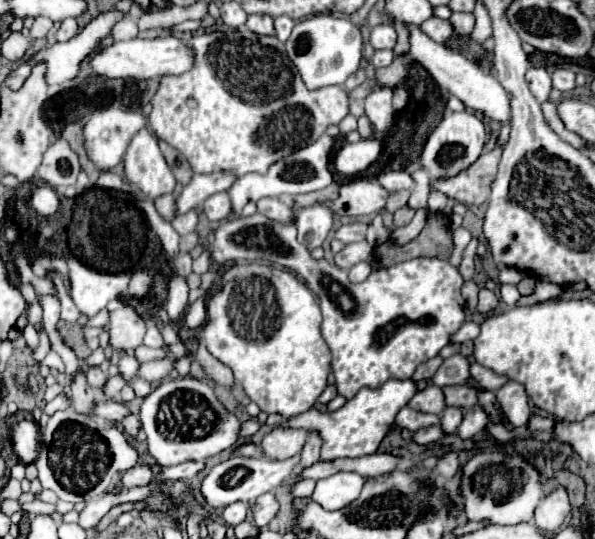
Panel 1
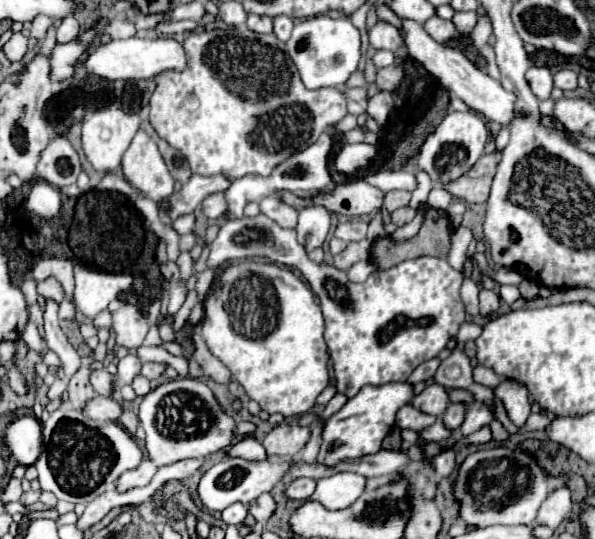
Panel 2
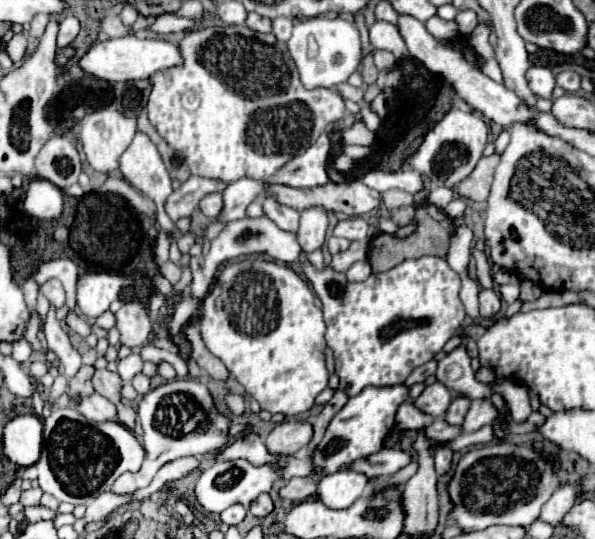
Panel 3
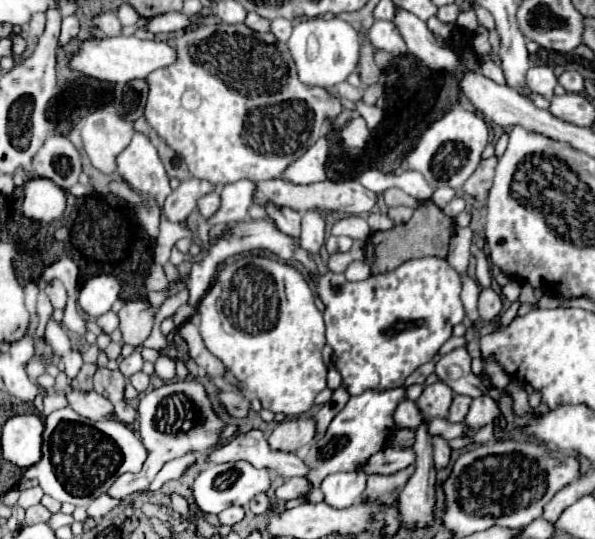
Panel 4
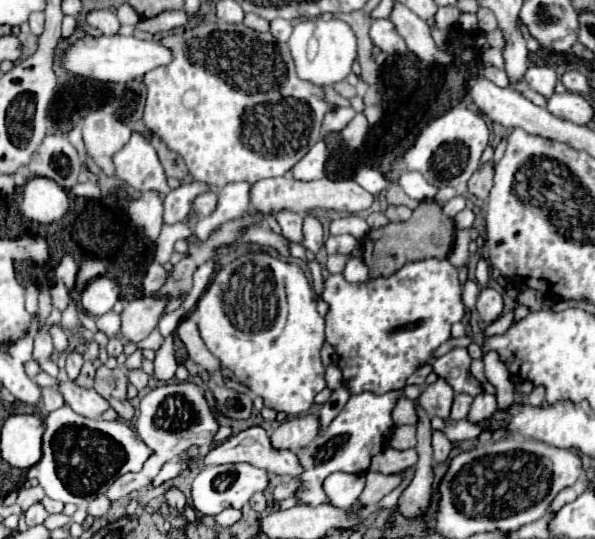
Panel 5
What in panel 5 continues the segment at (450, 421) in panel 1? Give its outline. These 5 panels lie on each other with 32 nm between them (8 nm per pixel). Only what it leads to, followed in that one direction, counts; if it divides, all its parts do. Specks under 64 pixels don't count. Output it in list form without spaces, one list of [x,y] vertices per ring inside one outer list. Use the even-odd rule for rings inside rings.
[[[456,394],[454,404],[452,404],[452,414],[450,414],[450,418],[452,418],[452,420],[462,420],[462,418],[466,418],[468,412],[470,412],[472,400],[474,400],[474,398],[472,398],[470,394]]]

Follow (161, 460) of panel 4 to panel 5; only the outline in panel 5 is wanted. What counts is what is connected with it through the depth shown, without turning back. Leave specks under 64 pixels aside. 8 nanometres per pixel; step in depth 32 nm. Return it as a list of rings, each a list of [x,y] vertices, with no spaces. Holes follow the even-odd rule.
[[[176,382],[176,384],[158,386],[142,398],[140,412],[134,418],[134,430],[154,450],[154,454],[148,458],[148,462],[144,464],[144,468],[140,472],[124,474],[110,486],[110,490],[106,492],[106,498],[112,500],[112,502],[122,498],[122,496],[128,496],[134,490],[140,490],[140,488],[148,486],[148,476],[156,476],[164,462],[182,456],[192,444],[194,446],[210,444],[212,436],[218,430],[218,422],[214,420],[208,404],[204,400],[204,394],[196,384]]]

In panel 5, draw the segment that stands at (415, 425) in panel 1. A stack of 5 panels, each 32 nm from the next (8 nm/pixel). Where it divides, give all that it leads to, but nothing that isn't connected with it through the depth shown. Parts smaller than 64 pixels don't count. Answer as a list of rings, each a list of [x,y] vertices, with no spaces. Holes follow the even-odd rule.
[[[400,396],[394,410],[392,410],[392,420],[396,426],[402,424],[416,424],[416,410],[414,410],[414,402],[408,400],[406,396]]]

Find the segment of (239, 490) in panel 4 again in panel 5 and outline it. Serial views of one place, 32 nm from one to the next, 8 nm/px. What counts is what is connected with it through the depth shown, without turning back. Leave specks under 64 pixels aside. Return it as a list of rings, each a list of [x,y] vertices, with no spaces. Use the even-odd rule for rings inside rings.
[[[222,464],[206,466],[192,482],[192,506],[200,516],[216,516],[226,508],[242,508],[254,492],[262,492],[268,486],[268,474],[250,464]]]

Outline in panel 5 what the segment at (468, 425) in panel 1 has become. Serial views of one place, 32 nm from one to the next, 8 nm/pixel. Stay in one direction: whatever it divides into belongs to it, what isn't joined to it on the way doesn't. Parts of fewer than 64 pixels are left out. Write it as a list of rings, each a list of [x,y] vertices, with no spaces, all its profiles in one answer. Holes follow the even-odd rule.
[[[480,392],[474,402],[472,402],[472,408],[470,408],[470,414],[468,414],[468,420],[472,422],[480,422],[484,418],[490,418],[494,412],[496,412],[496,396],[494,394],[488,394],[488,392]]]

